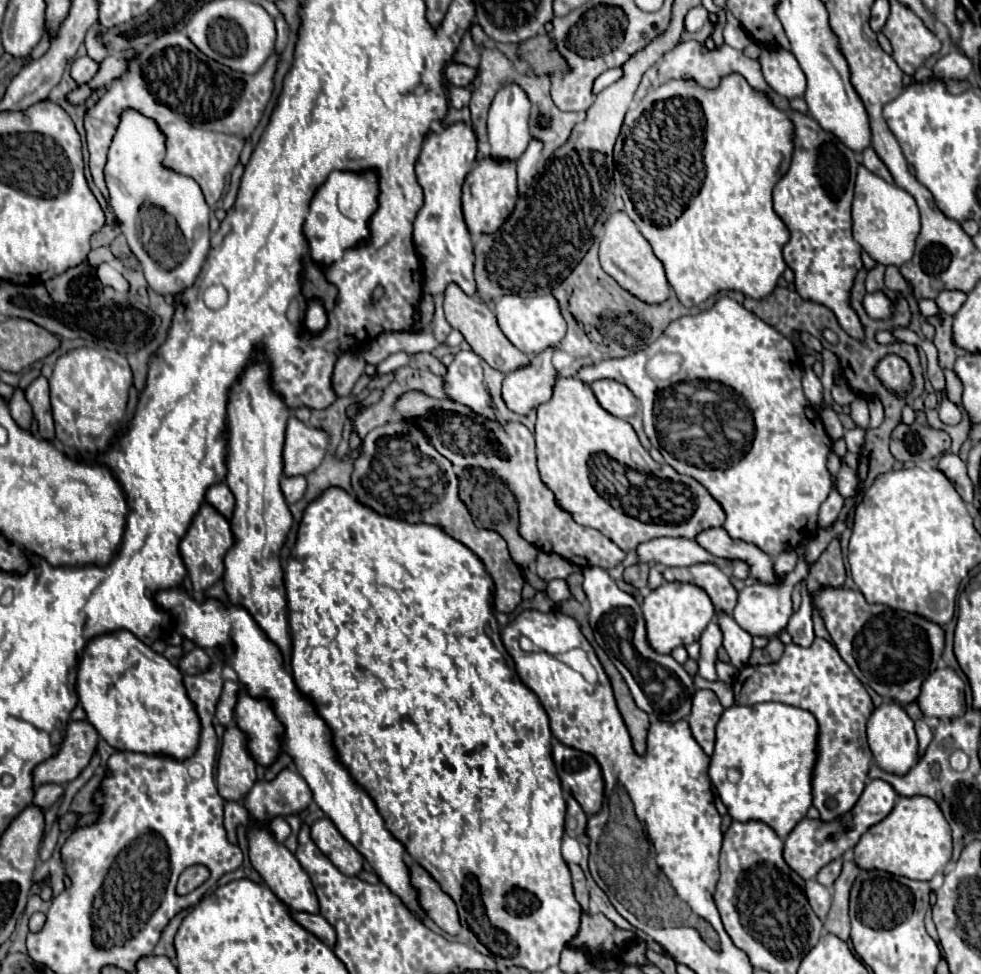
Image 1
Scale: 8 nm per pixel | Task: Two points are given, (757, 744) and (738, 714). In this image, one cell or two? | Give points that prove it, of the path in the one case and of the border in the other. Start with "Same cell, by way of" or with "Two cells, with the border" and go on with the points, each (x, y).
Same cell, by way of (744, 732)

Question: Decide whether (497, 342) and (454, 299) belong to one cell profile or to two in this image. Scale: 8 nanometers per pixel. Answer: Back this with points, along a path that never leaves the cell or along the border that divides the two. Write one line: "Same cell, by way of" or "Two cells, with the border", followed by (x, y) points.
Same cell, by way of (480, 327)

